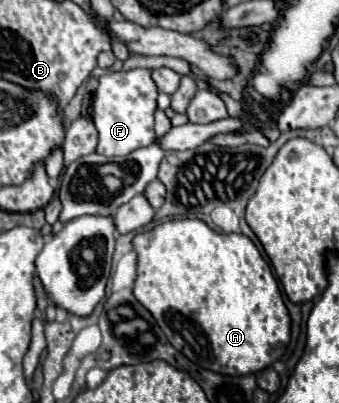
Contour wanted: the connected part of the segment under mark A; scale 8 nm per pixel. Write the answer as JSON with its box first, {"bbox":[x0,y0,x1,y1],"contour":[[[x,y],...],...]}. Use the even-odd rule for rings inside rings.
{"bbox":[133,219,291,375],"contour":[[[175,219],[133,237],[137,253],[135,299],[153,315],[169,343],[189,361],[223,375],[259,373],[277,361],[289,343],[291,319],[271,267],[243,233],[217,233],[201,219]]]}

